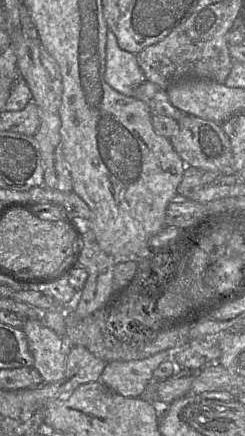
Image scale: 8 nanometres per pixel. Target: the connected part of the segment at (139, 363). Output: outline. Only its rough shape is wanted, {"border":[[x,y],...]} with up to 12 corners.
{"border":[[161,351],[141,360],[107,362],[99,381],[140,397],[154,370],[172,360]]}

